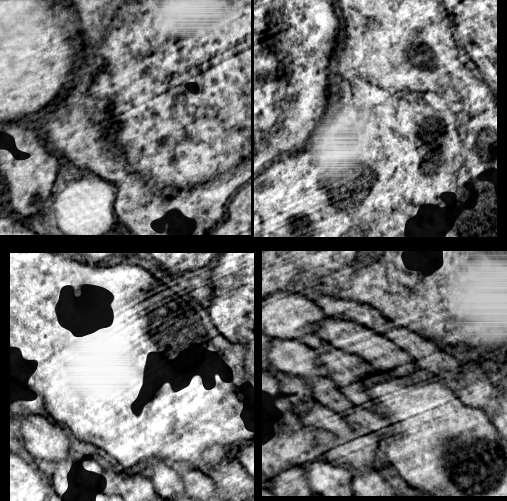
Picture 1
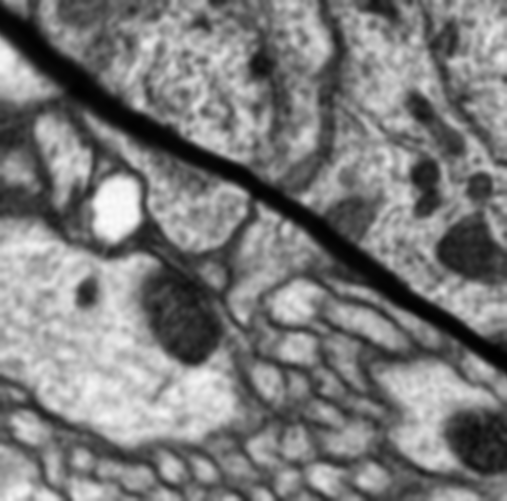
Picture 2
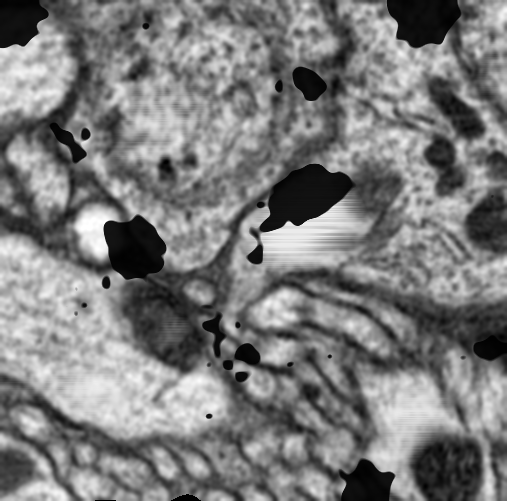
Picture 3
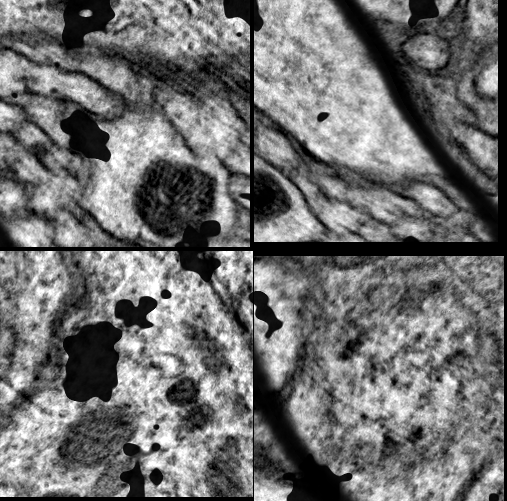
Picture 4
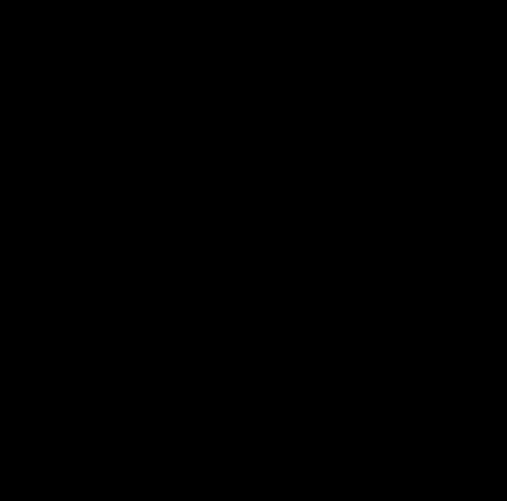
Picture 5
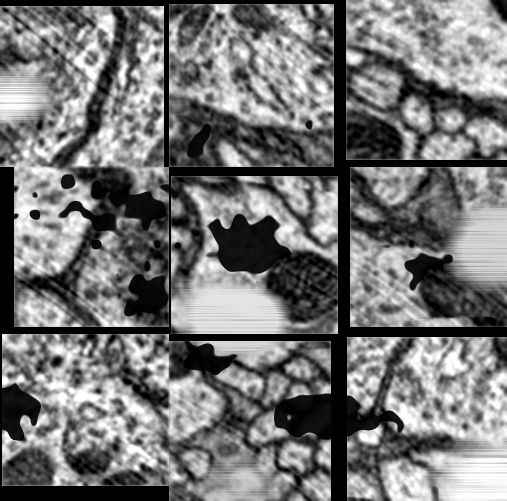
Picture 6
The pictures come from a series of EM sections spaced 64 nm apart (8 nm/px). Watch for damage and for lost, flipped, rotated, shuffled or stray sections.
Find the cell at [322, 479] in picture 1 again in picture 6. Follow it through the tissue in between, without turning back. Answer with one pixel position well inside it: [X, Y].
[291, 454]

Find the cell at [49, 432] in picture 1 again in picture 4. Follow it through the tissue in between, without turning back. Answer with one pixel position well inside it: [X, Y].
[270, 145]

